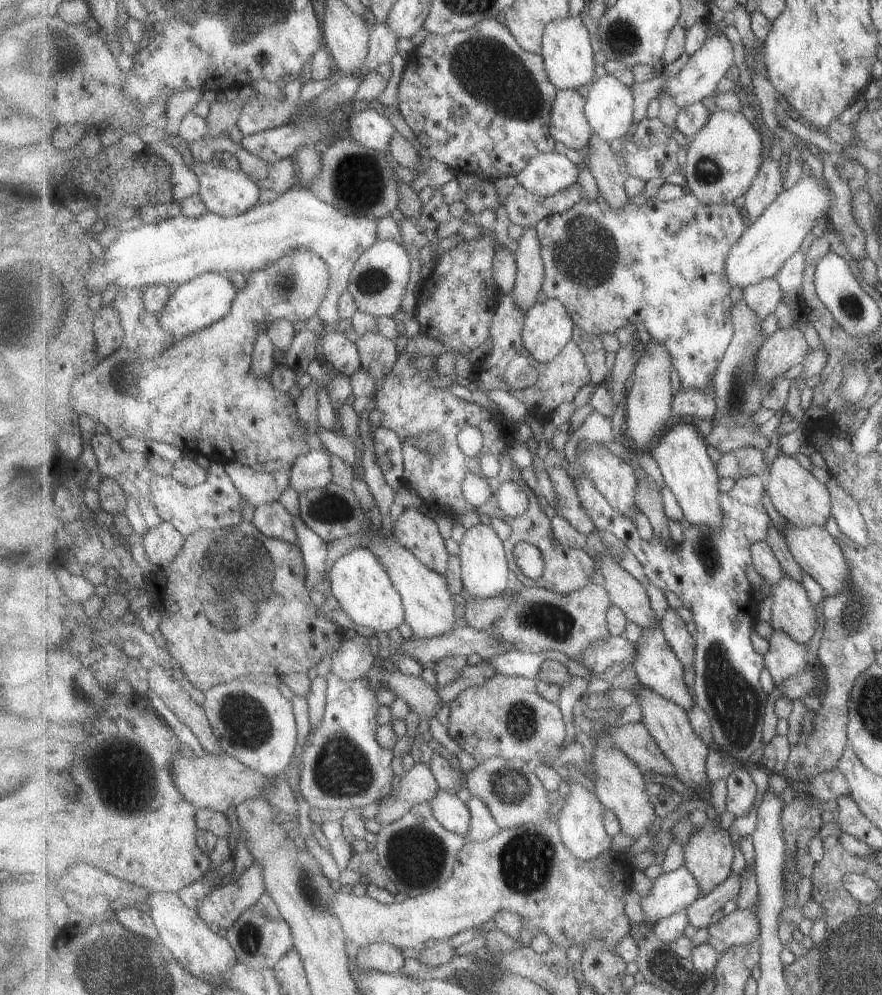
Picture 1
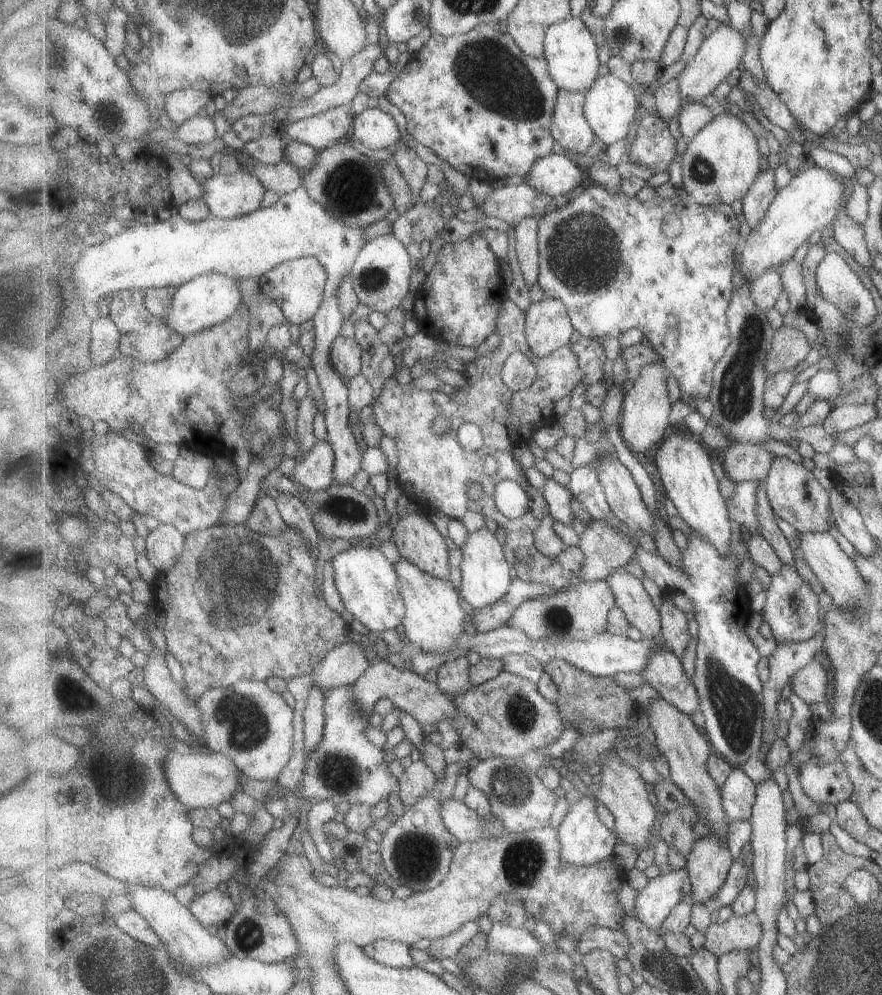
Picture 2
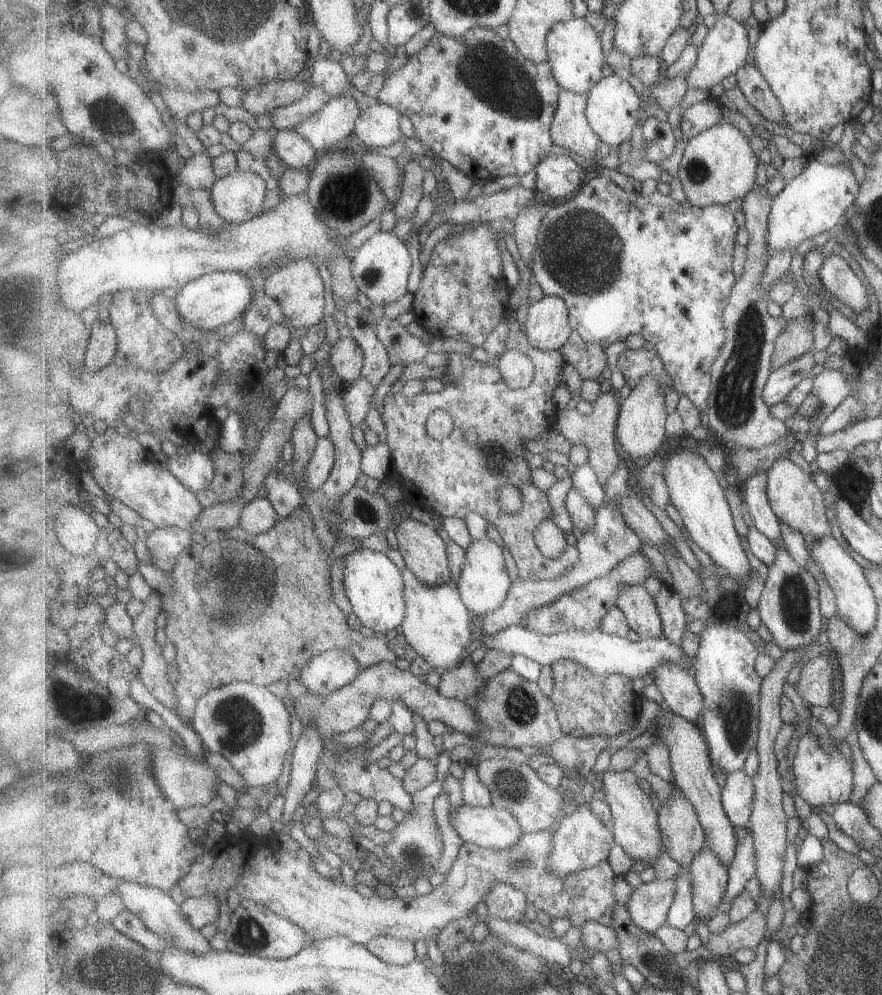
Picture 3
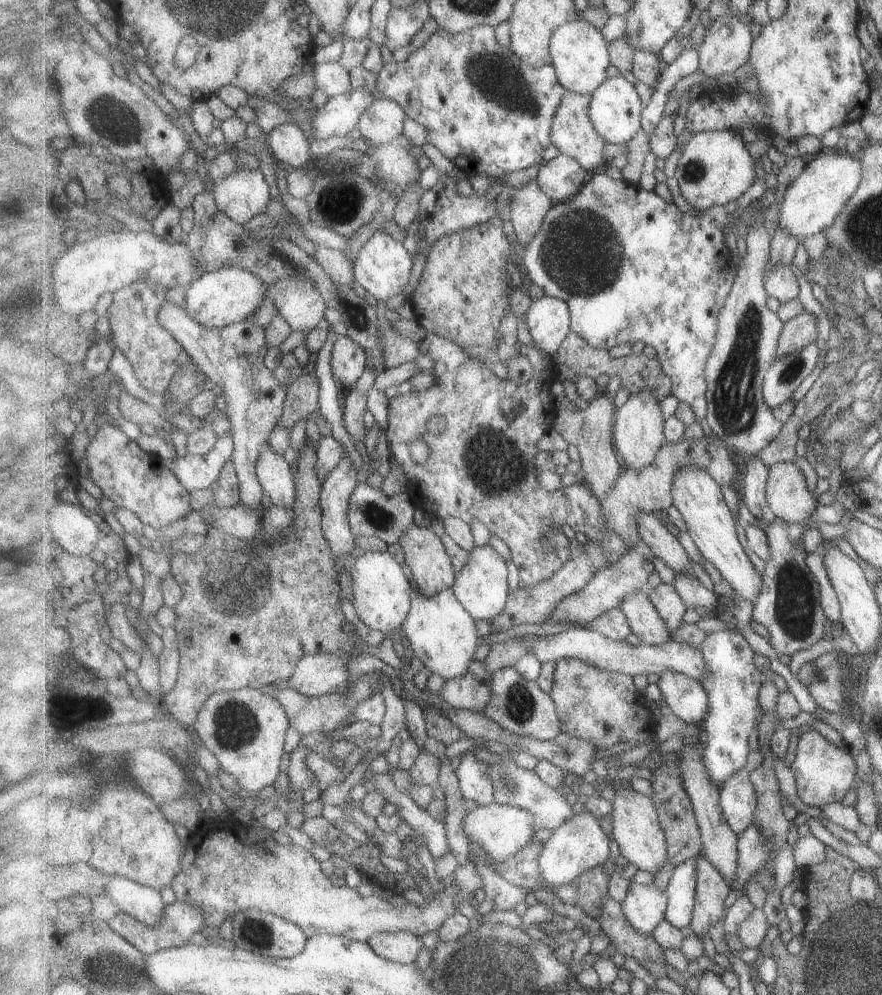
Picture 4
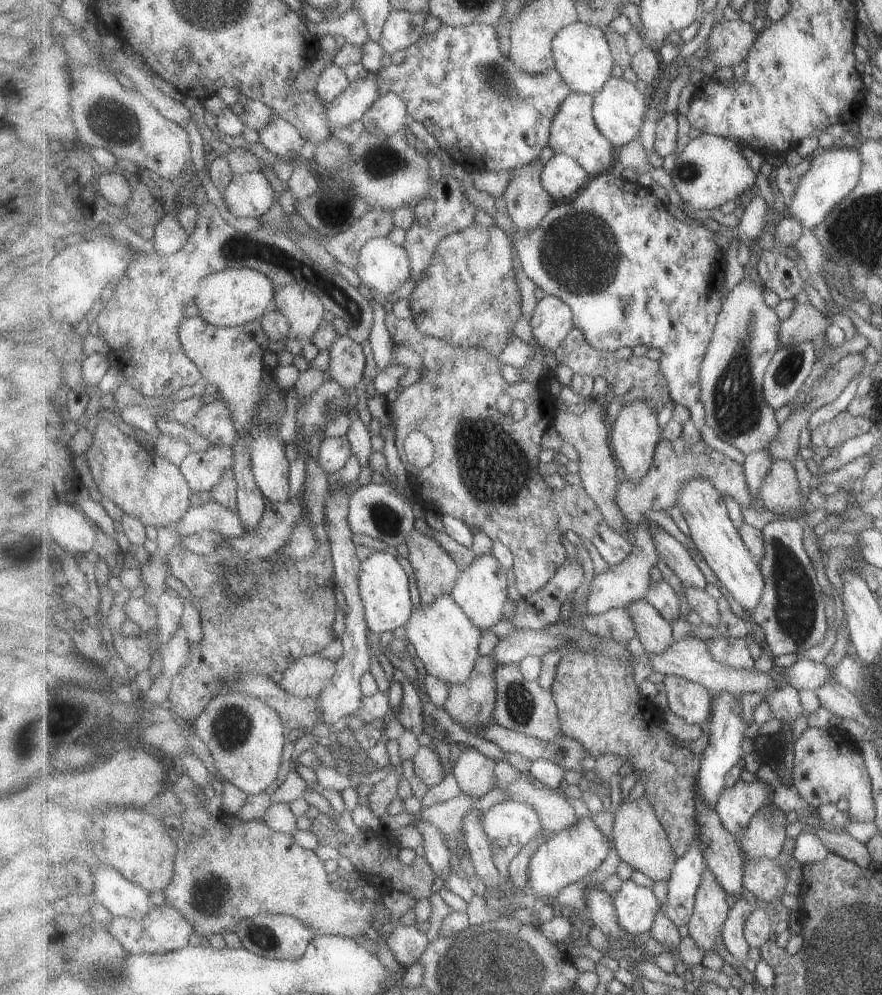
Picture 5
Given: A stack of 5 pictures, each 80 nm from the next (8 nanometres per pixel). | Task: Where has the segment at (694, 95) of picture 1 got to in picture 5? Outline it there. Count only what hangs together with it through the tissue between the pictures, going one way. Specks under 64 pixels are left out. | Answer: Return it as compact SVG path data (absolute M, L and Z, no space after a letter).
M737 20L719 21L708 37L709 46L706 55L716 68L734 70L745 65L751 48L755 45L759 33L753 30L751 22Z

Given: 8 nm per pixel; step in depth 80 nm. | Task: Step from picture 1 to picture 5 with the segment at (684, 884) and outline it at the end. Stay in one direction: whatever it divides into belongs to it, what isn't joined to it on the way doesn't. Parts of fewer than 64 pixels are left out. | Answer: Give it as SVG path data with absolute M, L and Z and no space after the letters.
M629 879L612 897L619 926L625 928L634 939L646 932L650 933L657 914L663 909L652 887L637 886Z

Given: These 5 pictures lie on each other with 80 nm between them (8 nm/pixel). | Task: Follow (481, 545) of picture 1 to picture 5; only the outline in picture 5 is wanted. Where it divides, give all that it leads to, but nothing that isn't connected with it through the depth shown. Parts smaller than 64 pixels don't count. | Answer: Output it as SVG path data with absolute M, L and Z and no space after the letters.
M485 554L481 558L476 558L470 568L461 572L461 578L453 588L451 595L453 601L461 606L461 610L467 614L469 620L483 632L495 631L497 624L504 619L503 606L508 601L509 577L507 571L493 554Z

